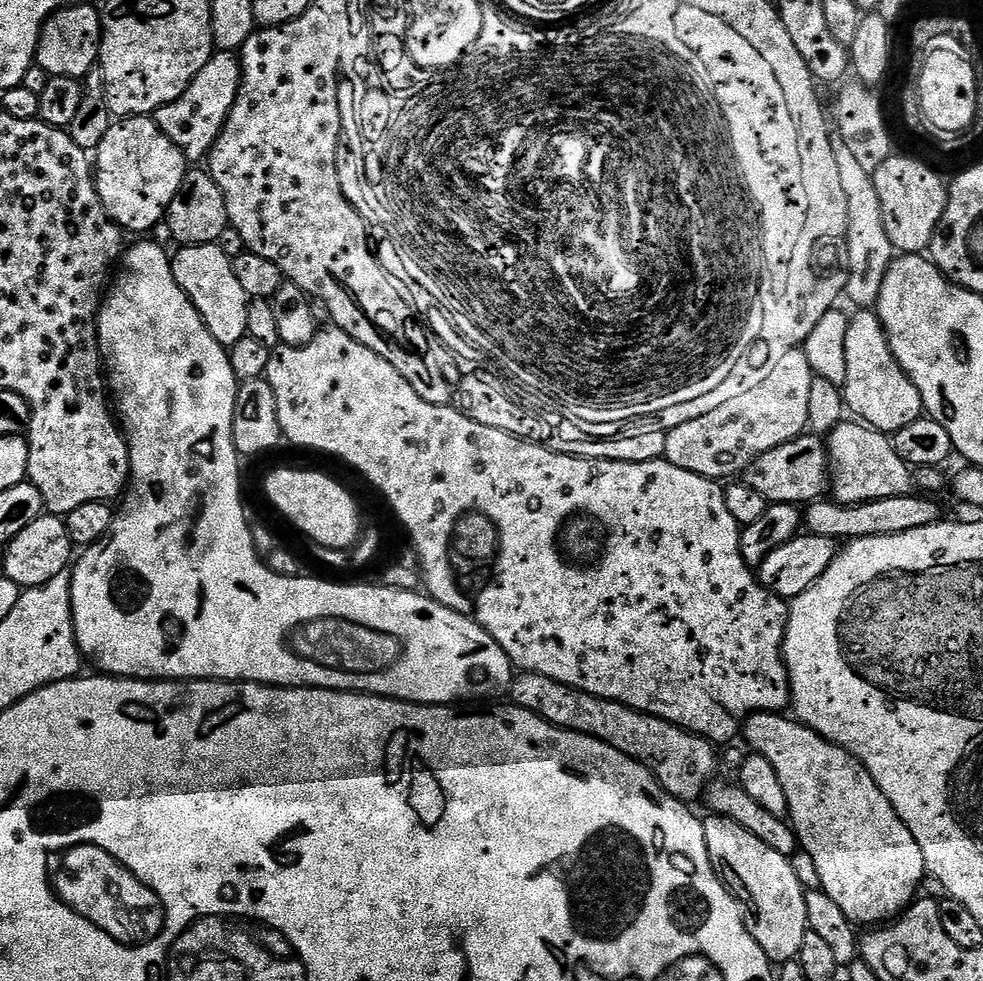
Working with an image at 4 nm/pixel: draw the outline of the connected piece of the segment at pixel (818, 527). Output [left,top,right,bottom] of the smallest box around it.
[802,494,941,542]

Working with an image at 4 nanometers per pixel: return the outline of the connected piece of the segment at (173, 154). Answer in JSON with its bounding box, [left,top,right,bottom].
[94,116,190,234]

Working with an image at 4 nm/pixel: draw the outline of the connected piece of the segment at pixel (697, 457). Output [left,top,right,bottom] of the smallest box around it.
[663,347,813,482]

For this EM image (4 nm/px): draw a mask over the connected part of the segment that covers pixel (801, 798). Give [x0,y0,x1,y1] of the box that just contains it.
[742,712,926,925]

